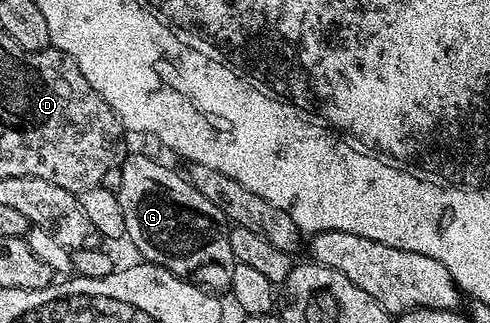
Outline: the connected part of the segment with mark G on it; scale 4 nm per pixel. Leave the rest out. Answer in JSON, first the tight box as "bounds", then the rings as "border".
{"bounds":[116,153,233,292],"border":[[[130,153],[122,161],[121,179],[116,190],[119,204],[123,207],[123,220],[127,220],[125,229],[128,241],[133,241],[140,257],[147,262],[154,262],[171,271],[175,276],[185,278],[197,286],[203,286],[210,292],[228,291],[233,285],[233,253],[229,243],[231,223],[207,196],[195,192],[184,173],[176,174],[169,166],[148,158],[145,154]]]}

